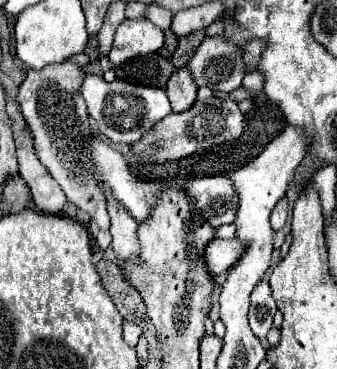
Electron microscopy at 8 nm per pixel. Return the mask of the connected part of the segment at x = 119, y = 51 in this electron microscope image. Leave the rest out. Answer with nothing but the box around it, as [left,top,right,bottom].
[108,19,164,67]

